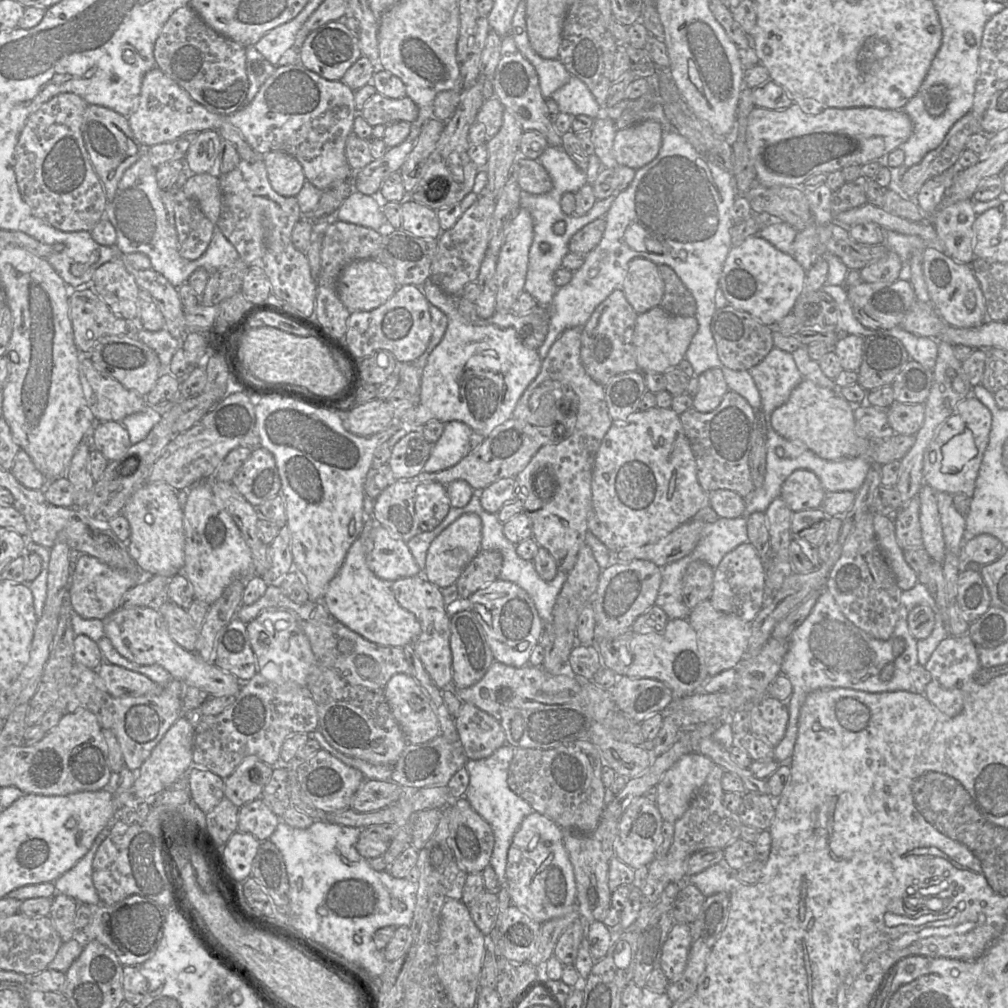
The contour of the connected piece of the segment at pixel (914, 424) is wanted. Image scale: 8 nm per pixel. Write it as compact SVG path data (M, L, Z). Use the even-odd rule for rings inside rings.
M895 401L886 411L888 423L895 434L914 436L924 423L924 403L905 404Z

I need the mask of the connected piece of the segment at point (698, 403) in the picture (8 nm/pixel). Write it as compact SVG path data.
M711 368L697 378L699 388L693 396L693 408L702 413L712 412L729 391L723 372L719 368Z

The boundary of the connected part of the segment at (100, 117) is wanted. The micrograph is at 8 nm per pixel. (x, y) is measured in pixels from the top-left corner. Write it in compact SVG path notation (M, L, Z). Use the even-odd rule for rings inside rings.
M88 104L83 113L81 132L92 166L103 185L107 202L111 202L124 172L140 159L144 148L149 147L143 147L135 138L128 118L99 105Z

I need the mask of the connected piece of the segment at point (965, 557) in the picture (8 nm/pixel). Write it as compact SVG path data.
M980 534L964 541L959 553L960 571L969 562L986 565L997 560L1005 551L999 539L990 534Z

